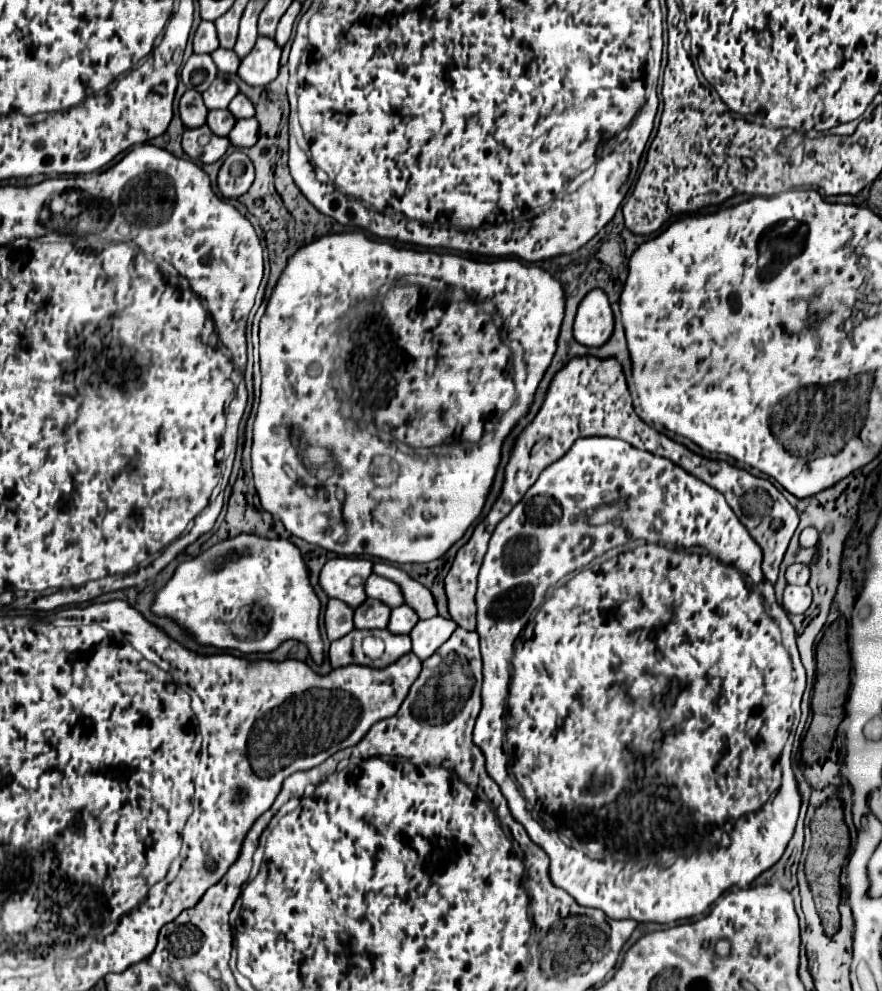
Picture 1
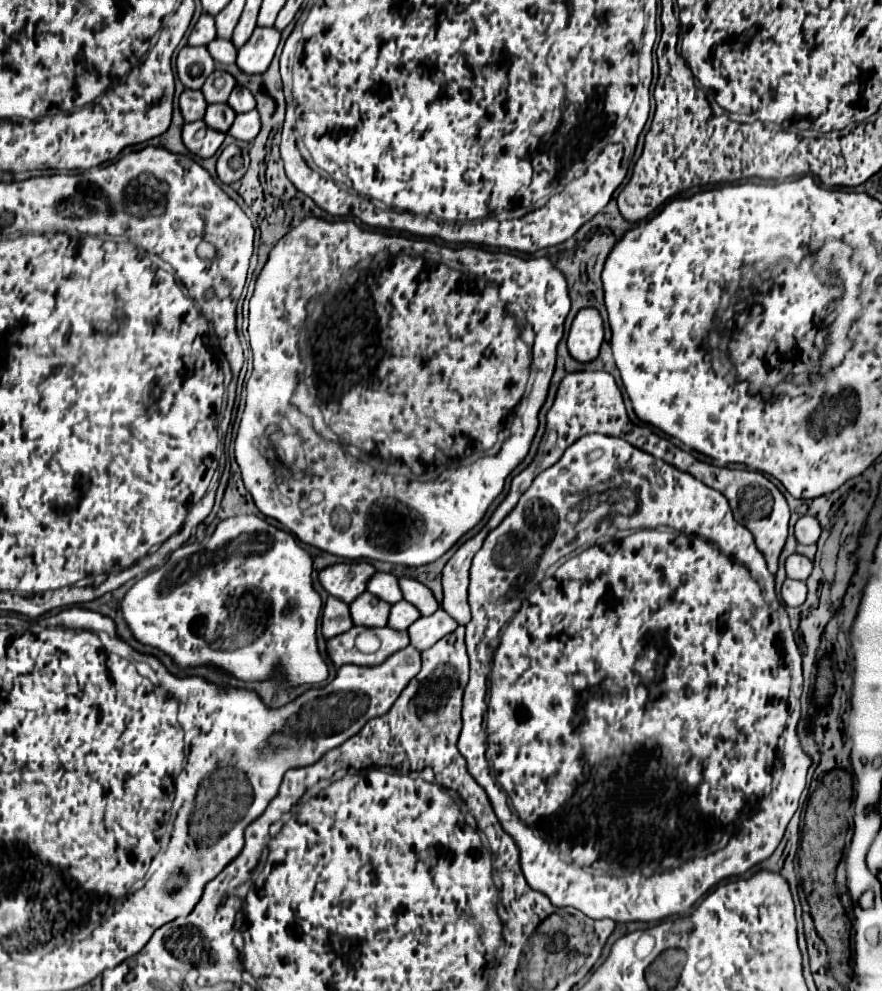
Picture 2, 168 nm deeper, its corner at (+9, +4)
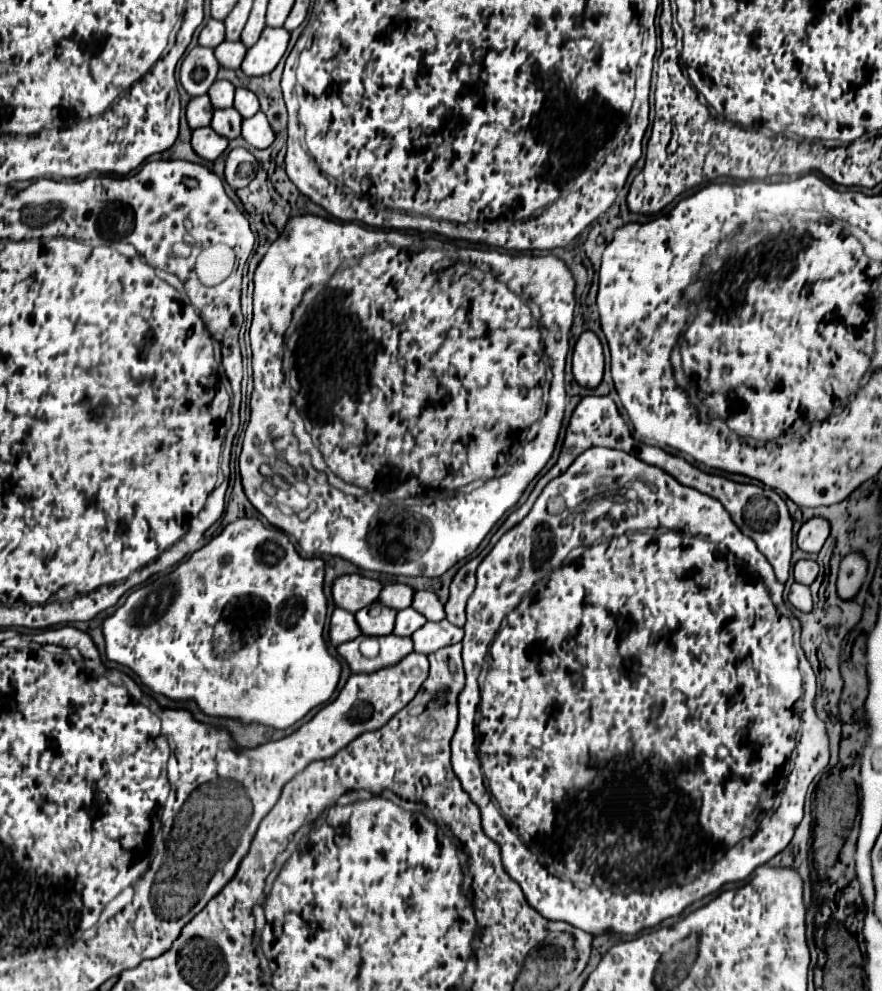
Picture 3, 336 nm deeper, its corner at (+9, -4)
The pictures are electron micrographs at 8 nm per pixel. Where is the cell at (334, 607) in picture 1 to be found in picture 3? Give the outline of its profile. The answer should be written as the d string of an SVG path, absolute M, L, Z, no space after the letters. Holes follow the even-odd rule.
M335 609L333 611L333 617L331 617L331 629L329 629L329 637L331 637L331 643L337 647L345 641L353 641L361 635L361 629L355 621L355 615L345 611L345 609Z

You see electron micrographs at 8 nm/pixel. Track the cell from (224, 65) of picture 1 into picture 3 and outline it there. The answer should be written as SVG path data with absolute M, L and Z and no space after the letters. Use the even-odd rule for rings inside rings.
M223 41L219 47L215 47L217 61L227 69L239 69L245 59L247 47L241 41Z

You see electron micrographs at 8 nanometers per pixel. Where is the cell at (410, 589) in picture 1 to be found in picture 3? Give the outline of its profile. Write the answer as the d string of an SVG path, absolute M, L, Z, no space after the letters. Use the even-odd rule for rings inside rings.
M417 591L415 599L413 599L413 609L419 611L421 615L425 615L427 621L443 621L445 619L443 603L439 601L439 597L433 591Z

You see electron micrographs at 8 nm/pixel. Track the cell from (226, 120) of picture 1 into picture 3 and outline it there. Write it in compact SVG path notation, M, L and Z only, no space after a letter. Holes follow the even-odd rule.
M231 107L231 109L217 109L215 115L213 115L213 121L211 121L211 127L227 137L227 139L235 139L241 135L241 115Z

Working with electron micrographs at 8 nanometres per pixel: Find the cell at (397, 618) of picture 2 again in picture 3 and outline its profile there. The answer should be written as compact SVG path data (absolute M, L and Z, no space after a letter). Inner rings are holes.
M409 607L409 609L403 609L397 613L397 623L395 623L393 633L395 635L413 635L425 623L427 623L427 619L421 613L417 613L413 607Z

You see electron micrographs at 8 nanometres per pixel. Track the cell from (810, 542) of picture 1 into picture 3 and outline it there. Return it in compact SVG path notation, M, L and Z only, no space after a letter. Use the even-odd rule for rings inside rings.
M811 517L799 529L797 545L799 545L799 549L803 549L807 553L819 553L823 543L827 541L829 533L831 533L831 525L825 517Z

